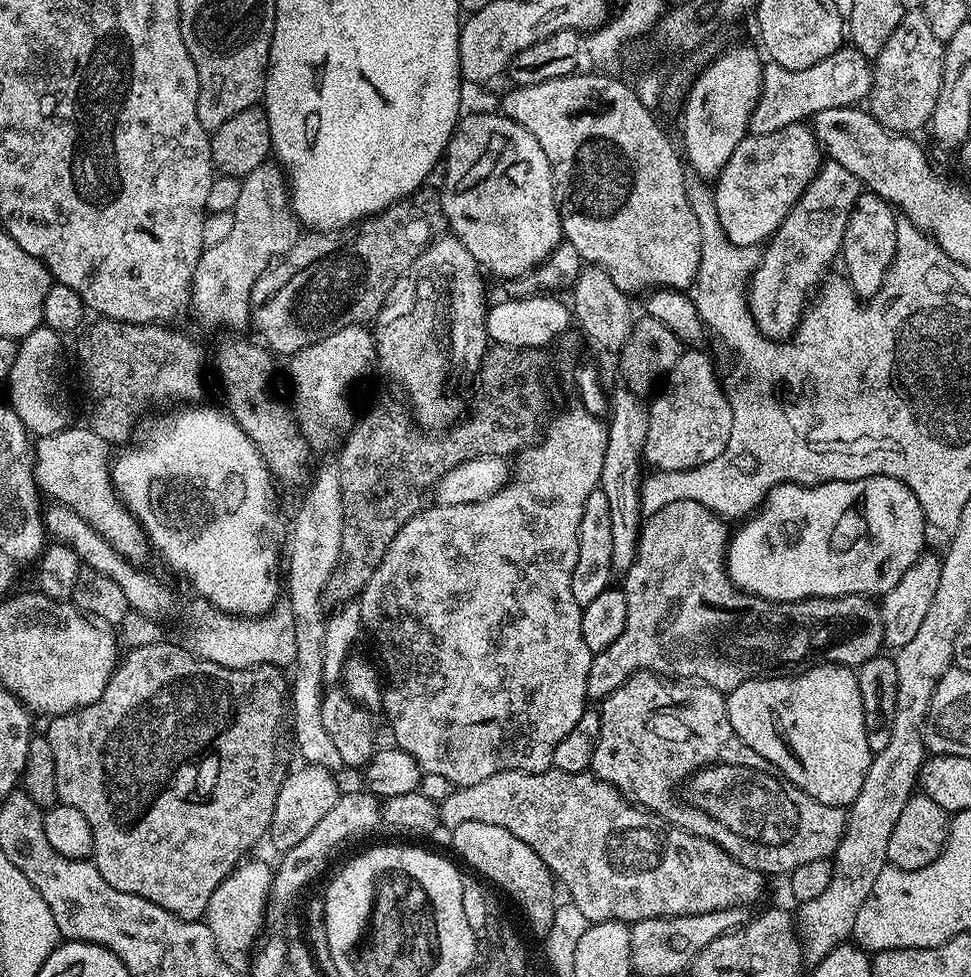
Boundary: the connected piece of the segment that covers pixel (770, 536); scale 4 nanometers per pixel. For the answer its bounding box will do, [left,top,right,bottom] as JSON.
[726,476,926,604]

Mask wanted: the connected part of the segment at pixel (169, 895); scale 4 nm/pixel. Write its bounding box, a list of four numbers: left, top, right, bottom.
[46,644,290,920]

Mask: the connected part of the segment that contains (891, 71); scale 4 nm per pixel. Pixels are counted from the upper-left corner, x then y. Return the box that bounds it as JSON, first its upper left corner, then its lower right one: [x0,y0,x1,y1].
[866,11,945,134]

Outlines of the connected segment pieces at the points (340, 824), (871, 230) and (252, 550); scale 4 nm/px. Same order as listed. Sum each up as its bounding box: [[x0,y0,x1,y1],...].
[[271,790,381,904],[840,190,898,298],[111,406,282,617]]

